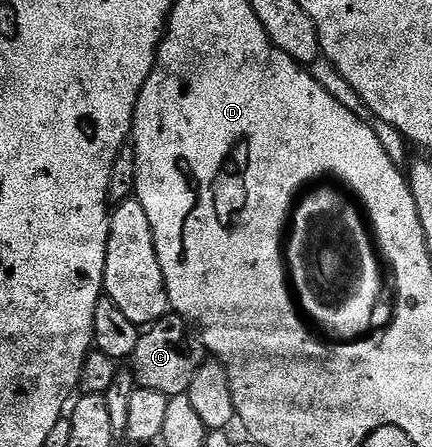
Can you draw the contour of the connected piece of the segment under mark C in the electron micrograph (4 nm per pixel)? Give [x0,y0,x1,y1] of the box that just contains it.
[129,313,205,397]

